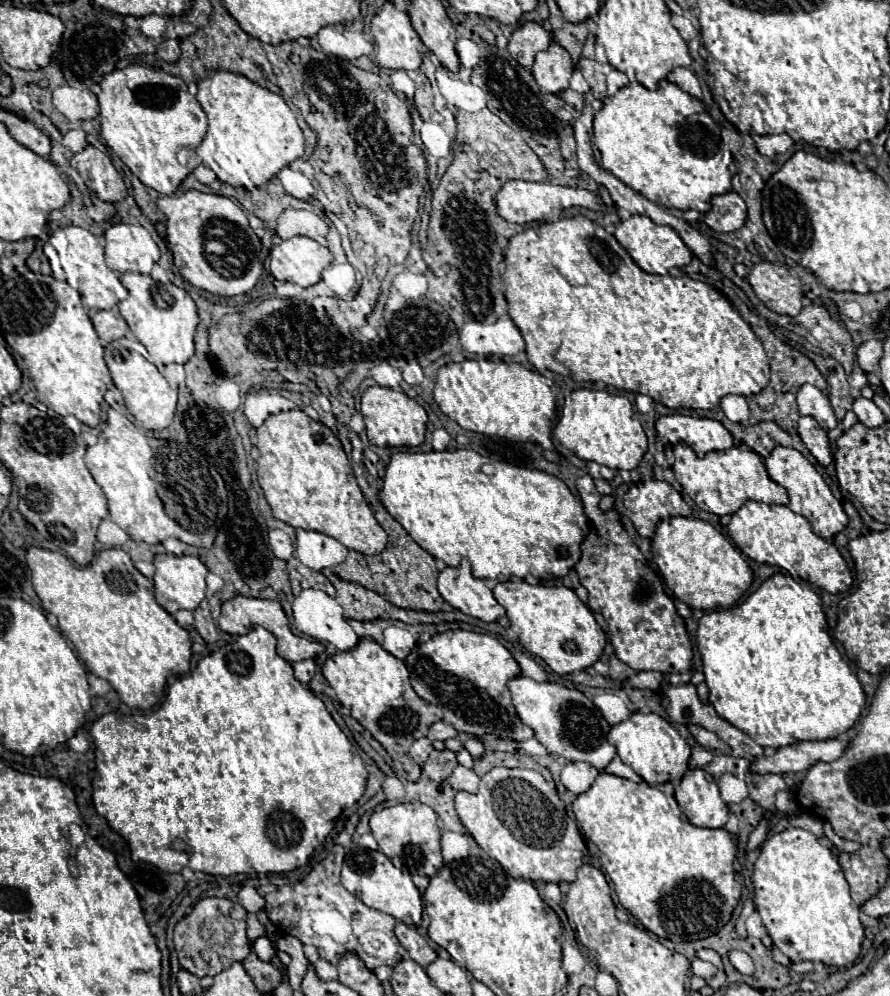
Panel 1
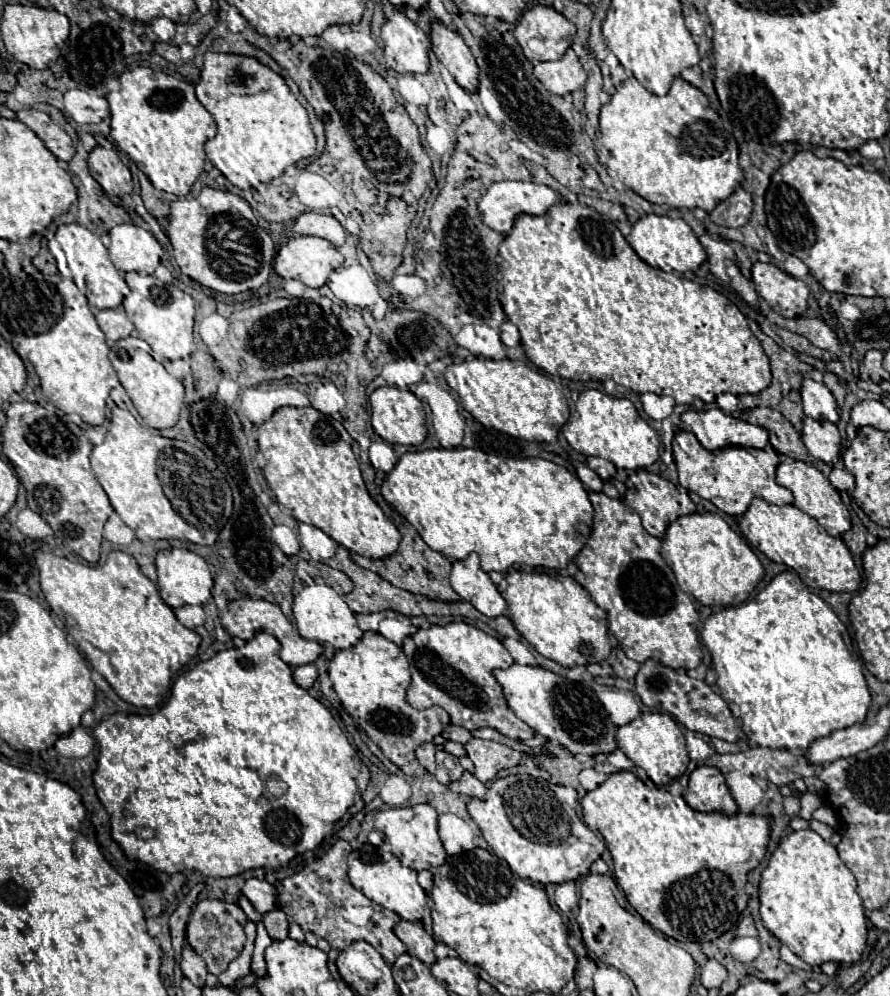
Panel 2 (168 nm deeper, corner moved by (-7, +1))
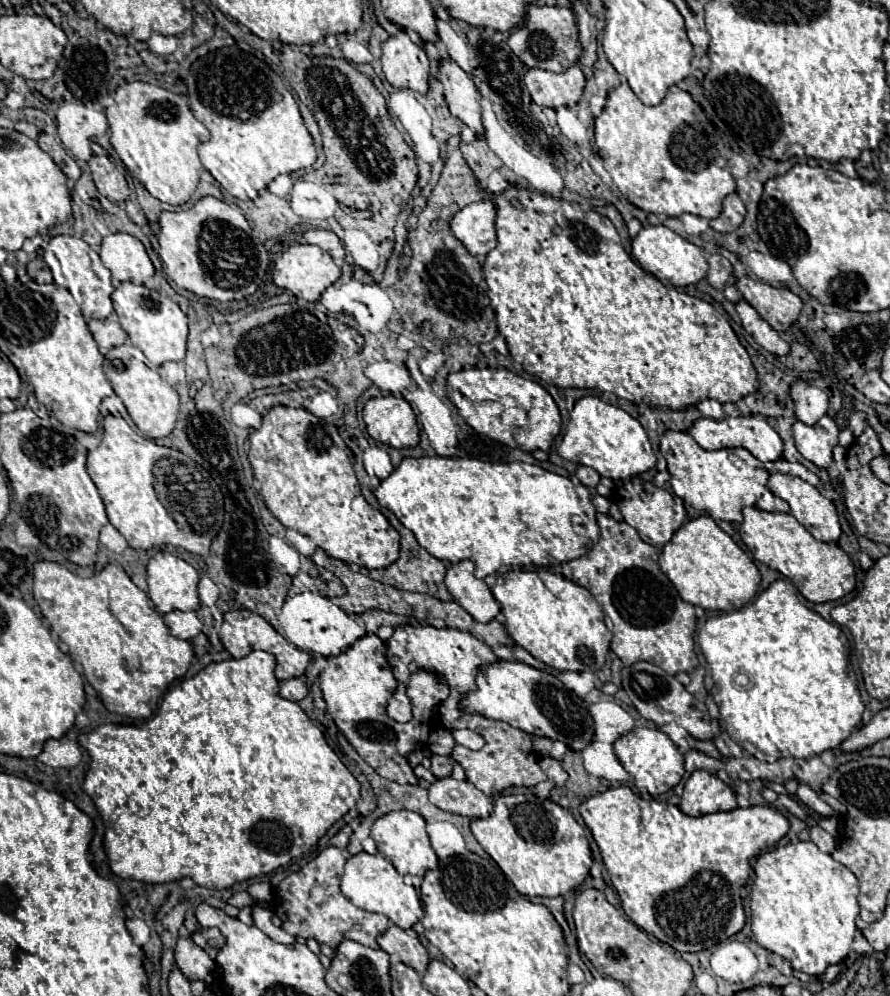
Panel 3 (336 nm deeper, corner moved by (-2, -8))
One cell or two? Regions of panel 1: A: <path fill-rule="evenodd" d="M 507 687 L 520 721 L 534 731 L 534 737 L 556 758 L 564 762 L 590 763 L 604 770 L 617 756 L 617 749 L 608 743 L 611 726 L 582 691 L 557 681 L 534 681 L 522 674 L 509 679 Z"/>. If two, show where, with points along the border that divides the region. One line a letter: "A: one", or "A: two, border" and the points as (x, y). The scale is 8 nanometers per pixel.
A: one

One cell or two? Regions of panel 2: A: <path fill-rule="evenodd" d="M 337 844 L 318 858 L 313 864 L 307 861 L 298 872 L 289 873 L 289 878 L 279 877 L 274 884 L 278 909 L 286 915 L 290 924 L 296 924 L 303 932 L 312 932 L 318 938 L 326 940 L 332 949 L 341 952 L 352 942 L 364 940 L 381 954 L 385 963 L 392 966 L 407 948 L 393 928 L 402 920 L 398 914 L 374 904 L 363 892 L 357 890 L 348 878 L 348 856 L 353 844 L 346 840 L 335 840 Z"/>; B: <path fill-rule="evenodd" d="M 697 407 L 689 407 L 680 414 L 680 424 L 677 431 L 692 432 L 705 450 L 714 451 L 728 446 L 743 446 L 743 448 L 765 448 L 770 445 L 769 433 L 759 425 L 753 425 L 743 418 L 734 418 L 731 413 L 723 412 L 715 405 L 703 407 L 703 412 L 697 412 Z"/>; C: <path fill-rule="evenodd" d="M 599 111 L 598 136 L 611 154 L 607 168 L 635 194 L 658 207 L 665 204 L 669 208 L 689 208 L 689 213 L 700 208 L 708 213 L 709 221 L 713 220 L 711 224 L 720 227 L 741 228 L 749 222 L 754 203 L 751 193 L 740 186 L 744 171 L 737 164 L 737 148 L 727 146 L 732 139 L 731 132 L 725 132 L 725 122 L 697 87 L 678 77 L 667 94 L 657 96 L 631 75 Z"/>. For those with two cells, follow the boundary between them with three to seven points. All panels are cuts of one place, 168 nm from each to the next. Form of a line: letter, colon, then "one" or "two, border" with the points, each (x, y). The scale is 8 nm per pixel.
A: one
B: one
C: two, border (739, 186), (723, 199), (708, 213)

